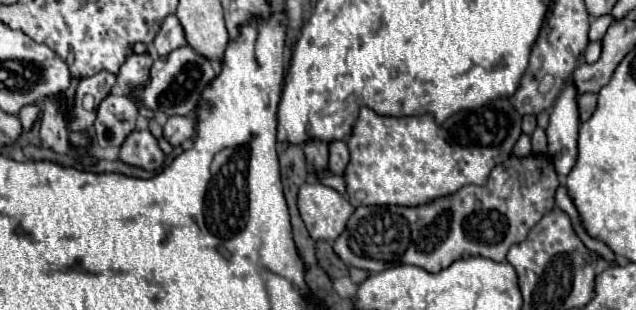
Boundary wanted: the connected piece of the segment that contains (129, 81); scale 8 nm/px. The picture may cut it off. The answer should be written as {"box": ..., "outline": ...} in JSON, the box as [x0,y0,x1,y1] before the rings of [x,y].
{"box":[117,54,153,104],"outline":[[[133,54],[133,58],[127,58],[125,66],[121,66],[117,74],[117,86],[121,88],[123,96],[139,104],[139,98],[135,94],[137,88],[143,88],[149,82],[149,72],[153,66],[153,56],[151,54]]]}

